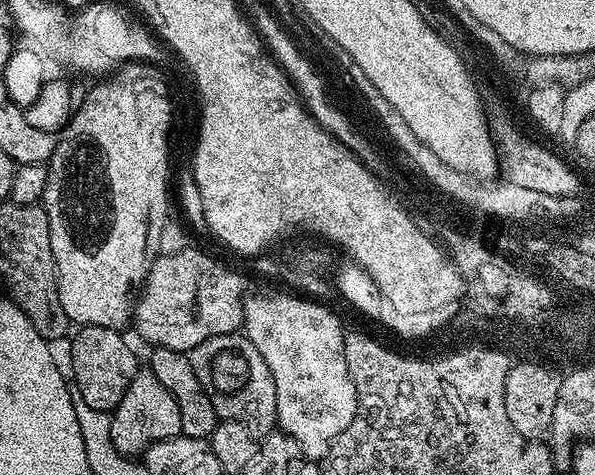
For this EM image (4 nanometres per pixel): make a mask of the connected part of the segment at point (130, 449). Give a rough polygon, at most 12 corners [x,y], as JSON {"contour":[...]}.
{"contour":[[149,368],[113,411],[117,452],[180,437],[181,412]]}

